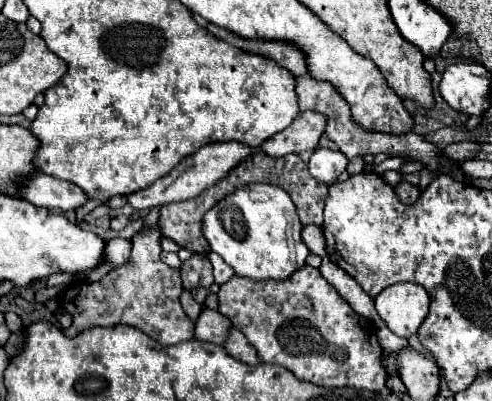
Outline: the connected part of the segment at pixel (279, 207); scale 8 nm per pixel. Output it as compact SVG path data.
M247 183L235 189L231 195L215 203L203 217L203 237L209 241L211 251L221 255L229 267L235 269L235 275L247 275L255 281L259 279L287 279L295 269L305 265L309 249L301 239L301 221L297 217L295 203L289 193L271 183Z

